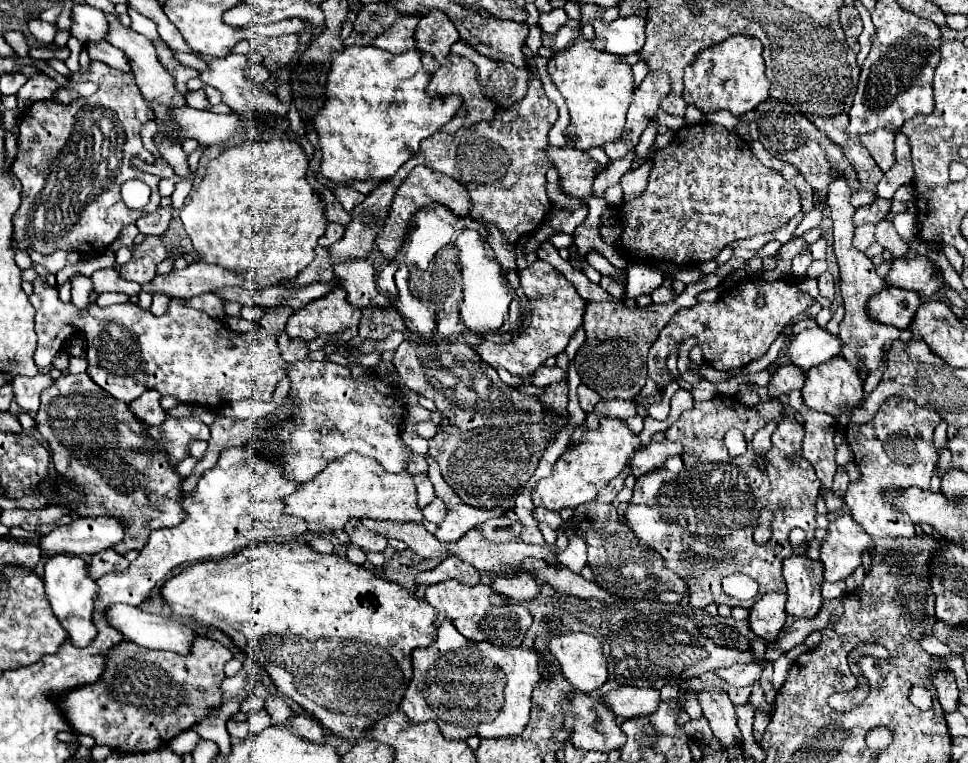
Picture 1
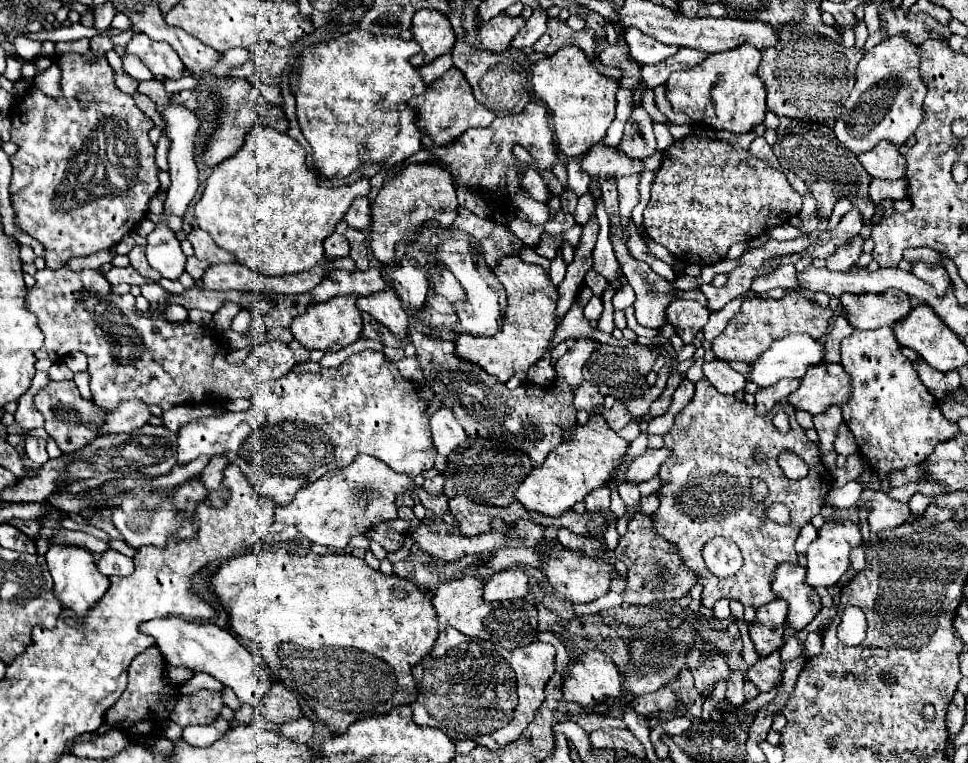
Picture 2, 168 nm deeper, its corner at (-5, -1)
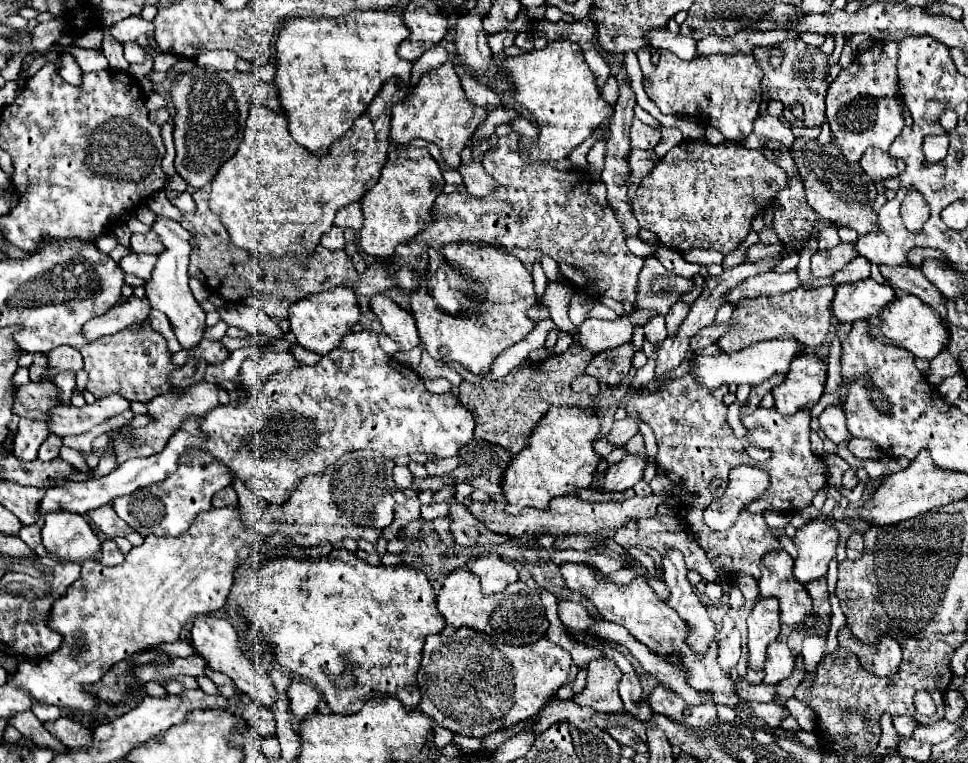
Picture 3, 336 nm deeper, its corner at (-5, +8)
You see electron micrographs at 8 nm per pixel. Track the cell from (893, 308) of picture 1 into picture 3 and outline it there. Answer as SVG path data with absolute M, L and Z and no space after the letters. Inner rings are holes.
M864 279L856 283L844 283L836 287L836 295L832 301L832 313L840 323L854 323L858 319L876 317L880 309L884 309L890 301L894 301L896 293L890 285L880 285L874 279Z

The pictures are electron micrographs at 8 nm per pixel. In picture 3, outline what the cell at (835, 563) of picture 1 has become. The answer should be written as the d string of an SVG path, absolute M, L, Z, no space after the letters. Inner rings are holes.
M814 519L800 527L794 537L794 545L798 549L798 557L794 561L796 581L808 583L824 577L830 561L836 557L838 539L838 529L824 519Z

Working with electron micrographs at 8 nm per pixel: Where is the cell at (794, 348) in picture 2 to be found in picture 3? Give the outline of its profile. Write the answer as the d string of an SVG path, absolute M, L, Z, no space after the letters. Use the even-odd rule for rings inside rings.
M774 339L774 341L758 341L758 345L750 345L742 351L736 353L722 353L718 357L702 357L698 355L694 359L694 369L690 373L694 373L696 381L708 389L716 389L720 385L730 385L730 383L748 383L748 385L762 385L766 379L770 379L770 375L778 375L778 373L788 373L790 363L802 353L804 345L798 345L798 341L790 341L790 339Z

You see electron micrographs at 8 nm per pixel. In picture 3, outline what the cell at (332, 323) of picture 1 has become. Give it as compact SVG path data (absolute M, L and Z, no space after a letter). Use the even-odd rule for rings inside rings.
M334 287L334 289L326 291L326 293L308 295L308 297L300 299L298 303L290 305L288 321L290 321L292 333L296 335L296 341L304 349L326 355L326 353L330 353L332 349L338 347L338 341L342 341L342 337L346 333L352 331L352 327L360 319L360 313L362 311L360 311L356 293L352 293L352 289L348 289L348 287Z

